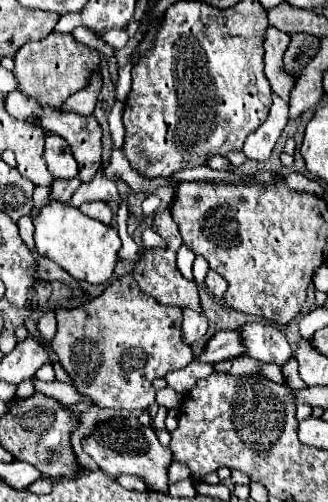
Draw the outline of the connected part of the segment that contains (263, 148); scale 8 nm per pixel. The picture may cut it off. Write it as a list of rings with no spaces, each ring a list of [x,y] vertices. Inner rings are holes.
[[[273,94],[273,106],[267,120],[245,140],[241,152],[251,160],[267,160],[287,122],[289,122],[289,106],[283,100],[275,98]]]

